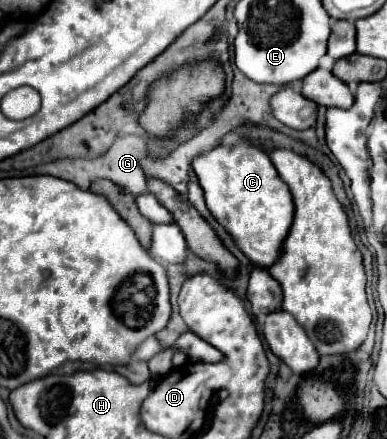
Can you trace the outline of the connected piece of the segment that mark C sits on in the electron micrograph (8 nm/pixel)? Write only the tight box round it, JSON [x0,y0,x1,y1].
[191,139,293,267]

